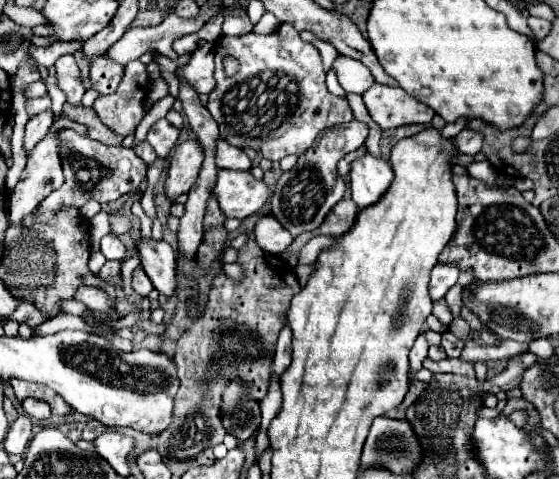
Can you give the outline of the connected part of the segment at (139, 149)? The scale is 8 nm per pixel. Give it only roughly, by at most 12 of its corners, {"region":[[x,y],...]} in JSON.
{"region":[[147,141],[135,145],[137,153],[147,165],[155,161],[155,149]]}

